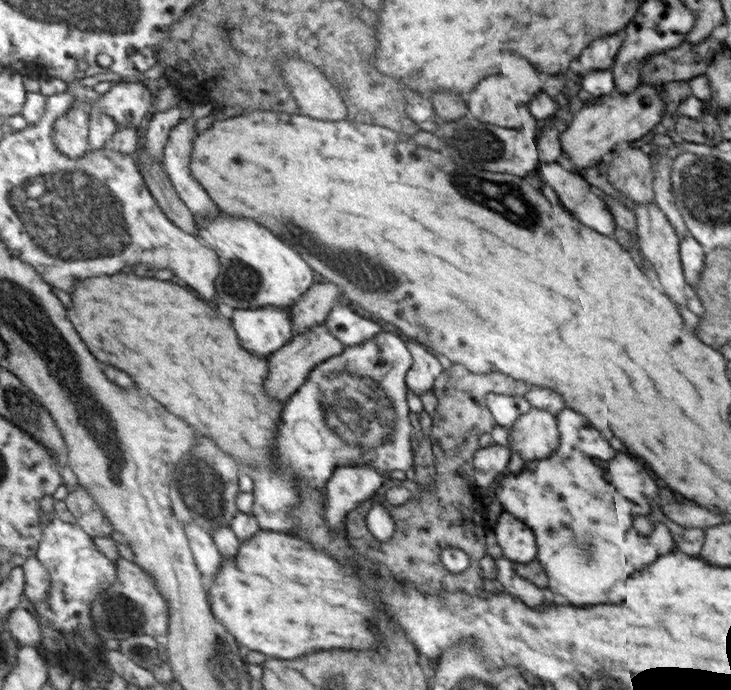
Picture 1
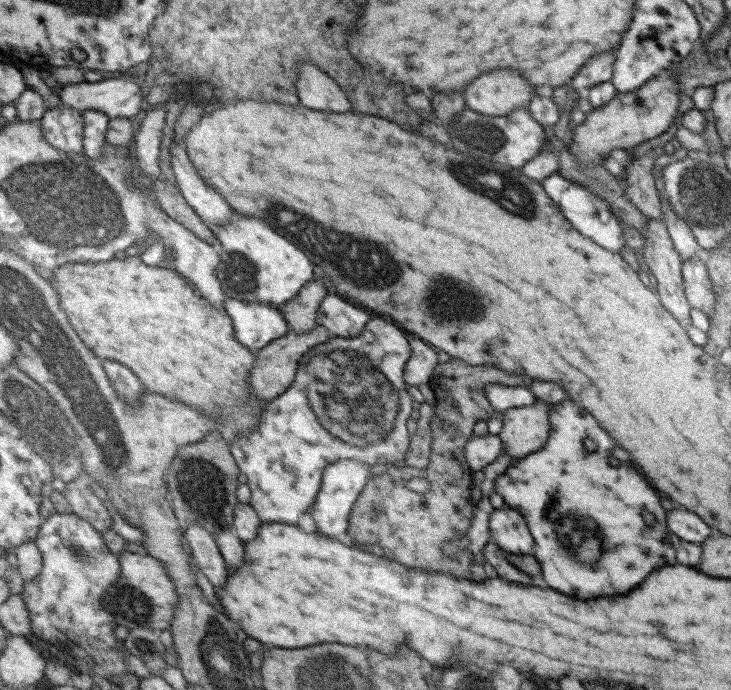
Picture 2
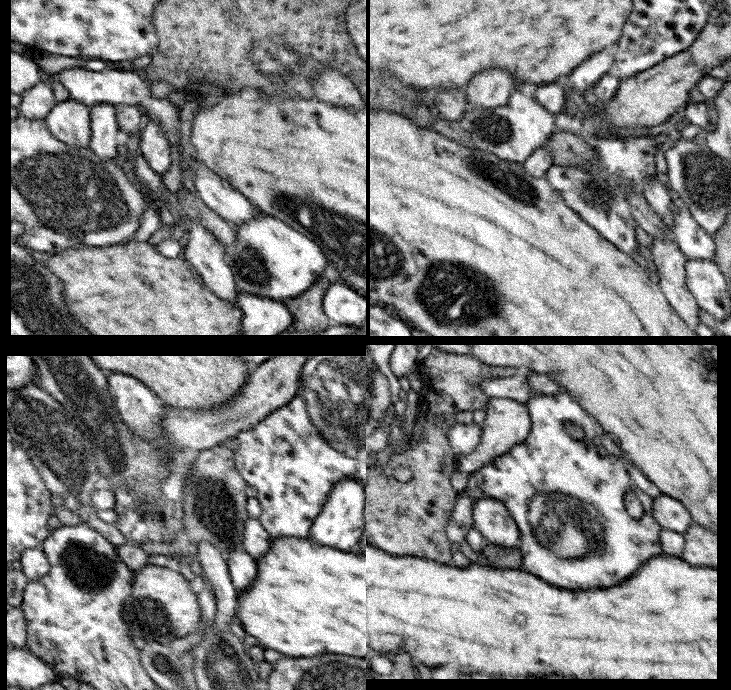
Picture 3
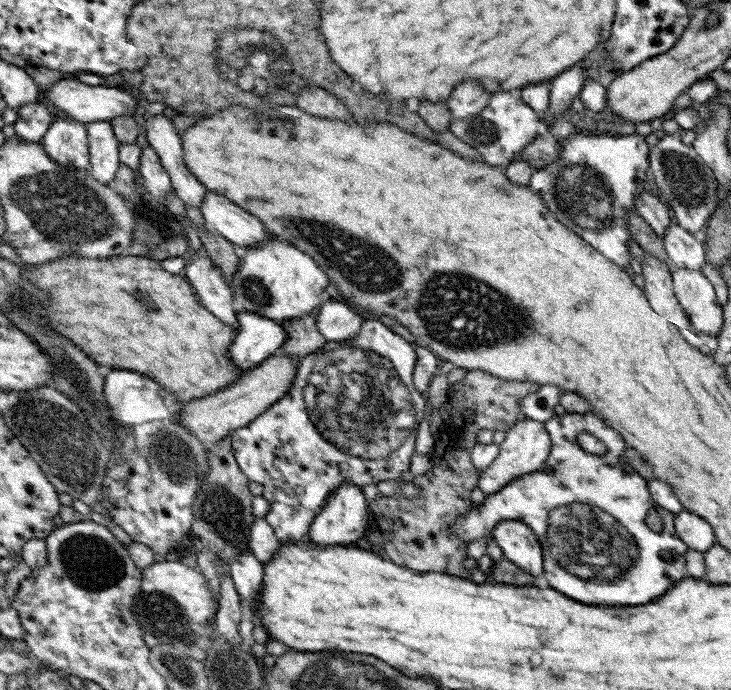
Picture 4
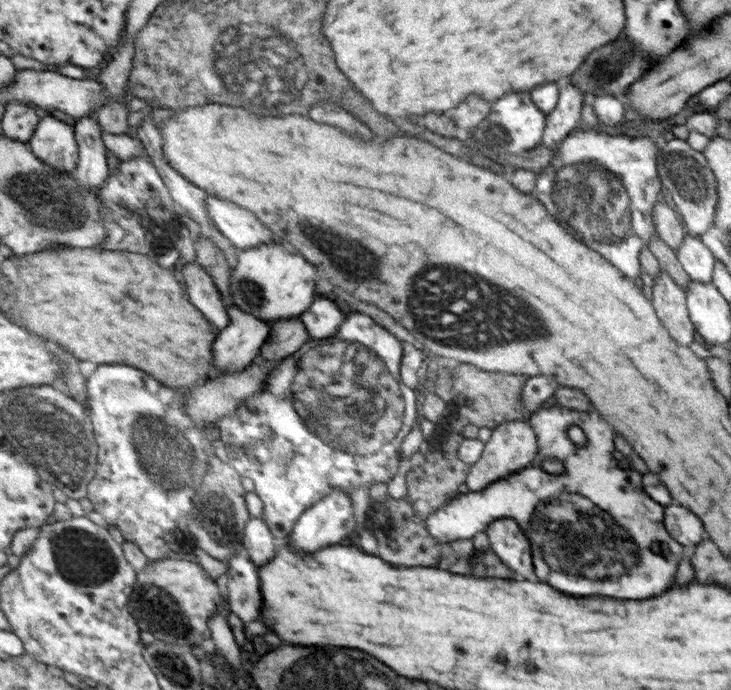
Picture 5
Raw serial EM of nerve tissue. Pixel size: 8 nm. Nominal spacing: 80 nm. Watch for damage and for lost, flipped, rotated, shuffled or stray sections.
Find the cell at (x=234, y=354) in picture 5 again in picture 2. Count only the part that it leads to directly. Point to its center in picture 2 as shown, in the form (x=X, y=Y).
(x=259, y=325)

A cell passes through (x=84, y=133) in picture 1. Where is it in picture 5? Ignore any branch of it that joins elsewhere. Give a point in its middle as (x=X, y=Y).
(x=57, y=143)

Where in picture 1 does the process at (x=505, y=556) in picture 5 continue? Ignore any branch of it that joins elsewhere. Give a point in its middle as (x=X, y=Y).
(x=516, y=541)

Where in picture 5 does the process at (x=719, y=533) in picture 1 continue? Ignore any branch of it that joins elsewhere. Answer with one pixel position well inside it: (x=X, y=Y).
(x=710, y=567)

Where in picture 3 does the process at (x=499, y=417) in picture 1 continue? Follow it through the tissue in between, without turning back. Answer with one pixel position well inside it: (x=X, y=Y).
(x=517, y=387)

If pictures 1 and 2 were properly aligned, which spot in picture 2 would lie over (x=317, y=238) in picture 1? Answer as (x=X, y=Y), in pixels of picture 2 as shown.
(x=315, y=227)

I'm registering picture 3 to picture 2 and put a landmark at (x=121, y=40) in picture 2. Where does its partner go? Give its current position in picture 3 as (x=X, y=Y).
(x=131, y=29)

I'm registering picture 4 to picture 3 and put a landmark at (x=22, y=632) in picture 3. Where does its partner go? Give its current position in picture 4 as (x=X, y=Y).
(x=25, y=627)

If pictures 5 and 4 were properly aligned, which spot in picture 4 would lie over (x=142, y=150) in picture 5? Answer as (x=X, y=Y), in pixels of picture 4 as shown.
(x=152, y=155)

